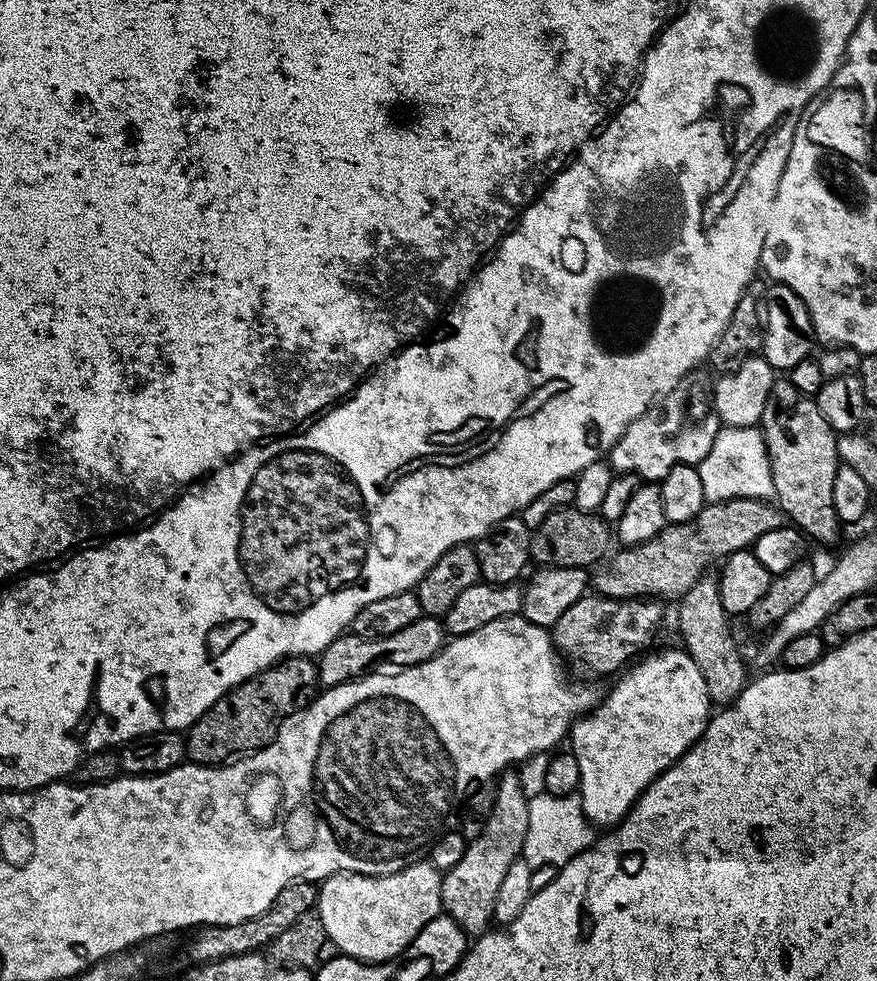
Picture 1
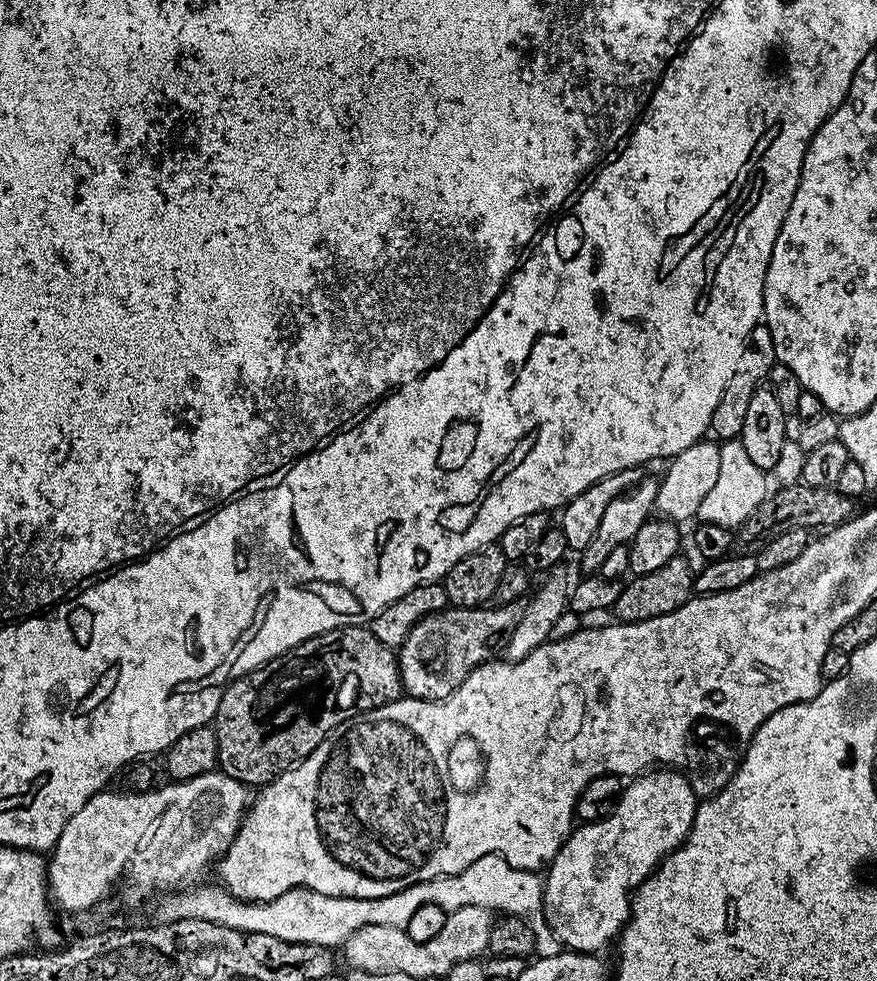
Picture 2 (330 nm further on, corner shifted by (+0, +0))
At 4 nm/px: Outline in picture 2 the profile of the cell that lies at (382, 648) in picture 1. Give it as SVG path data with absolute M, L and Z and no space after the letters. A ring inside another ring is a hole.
M524 600L483 608L446 607L422 618L398 649L401 689L413 700L446 700L479 664L491 661L522 619Z

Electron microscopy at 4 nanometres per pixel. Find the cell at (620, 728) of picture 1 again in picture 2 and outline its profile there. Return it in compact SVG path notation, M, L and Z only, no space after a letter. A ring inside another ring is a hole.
M664 766L659 770L649 770L635 778L629 779L625 783L624 791L620 794L620 801L614 806L614 810L608 816L604 816L601 820L593 820L591 822L581 823L579 826L573 827L572 833L569 834L567 842L560 847L558 854L552 859L551 864L547 865L546 873L543 877L544 882L544 920L548 923L548 929L554 934L557 945L563 946L565 949L574 952L583 952L585 954L596 954L604 948L608 943L615 941L625 924L628 922L628 913L632 911L632 897L637 888L639 888L647 876L651 876L653 872L659 868L660 863L665 860L673 850L683 844L688 837L690 826L694 822L694 814L696 813L696 806L698 803L698 795L692 789L693 781L687 775L676 772L680 770L673 770L671 767Z

